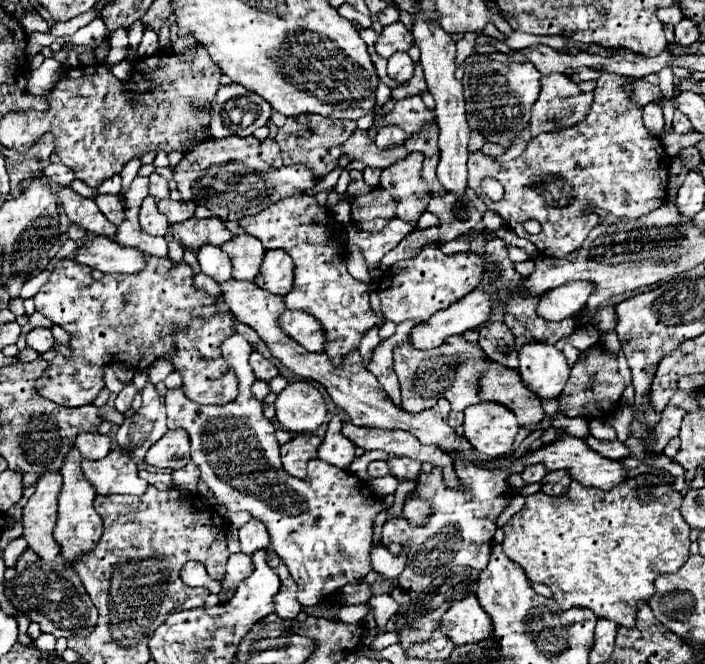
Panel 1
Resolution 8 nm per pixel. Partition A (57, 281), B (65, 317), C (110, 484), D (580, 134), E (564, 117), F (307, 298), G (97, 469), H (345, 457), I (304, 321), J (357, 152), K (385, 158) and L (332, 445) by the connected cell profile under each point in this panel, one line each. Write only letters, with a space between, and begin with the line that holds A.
A B
C G
D
E
F
H L
I
J K

